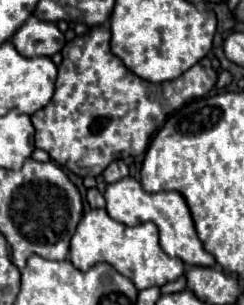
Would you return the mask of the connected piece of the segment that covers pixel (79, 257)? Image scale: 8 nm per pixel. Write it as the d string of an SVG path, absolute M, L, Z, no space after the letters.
M90 209L82 215L70 241L70 261L80 271L88 271L94 263L106 261L118 273L128 277L136 285L136 289L148 289L154 285L160 287L168 281L178 279L184 273L184 263L180 259L168 257L158 245L158 229L154 223L126 227L114 221L104 209Z

